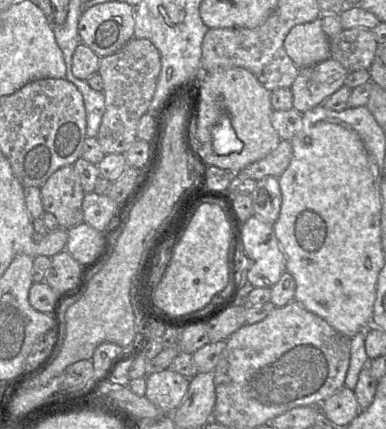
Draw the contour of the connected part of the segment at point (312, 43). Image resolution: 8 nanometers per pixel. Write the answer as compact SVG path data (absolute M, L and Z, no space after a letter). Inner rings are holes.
M321 17L294 26L287 34L284 48L299 68L316 65L330 57L330 38L322 28Z

